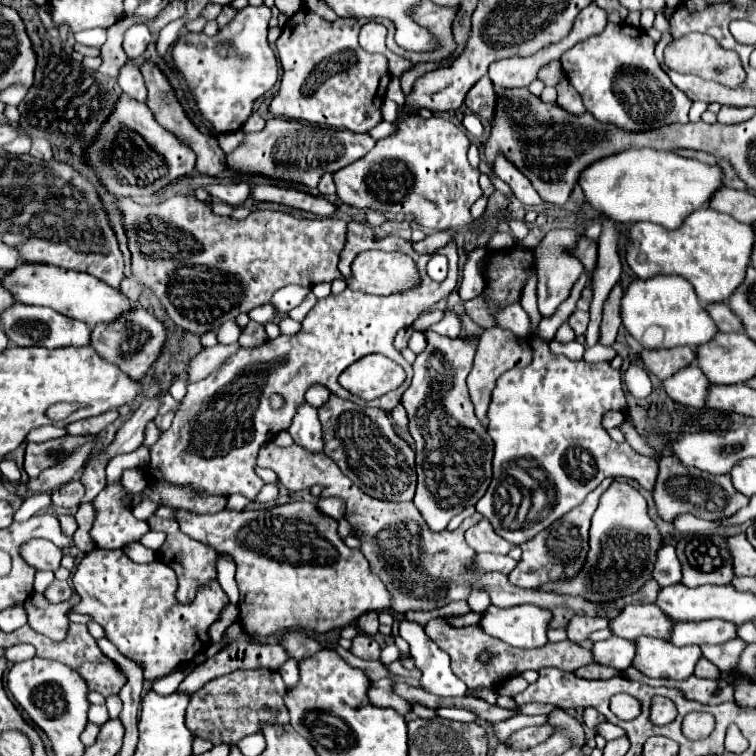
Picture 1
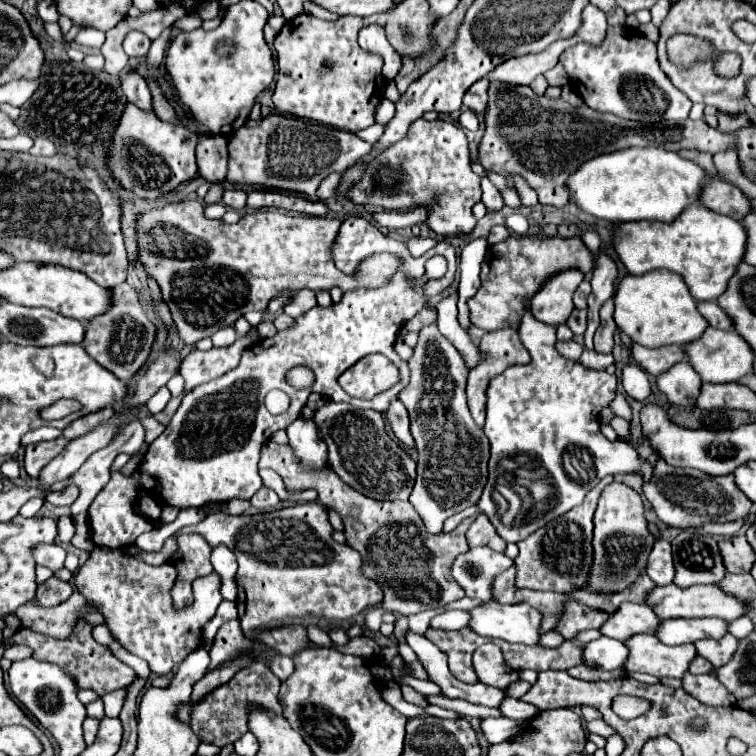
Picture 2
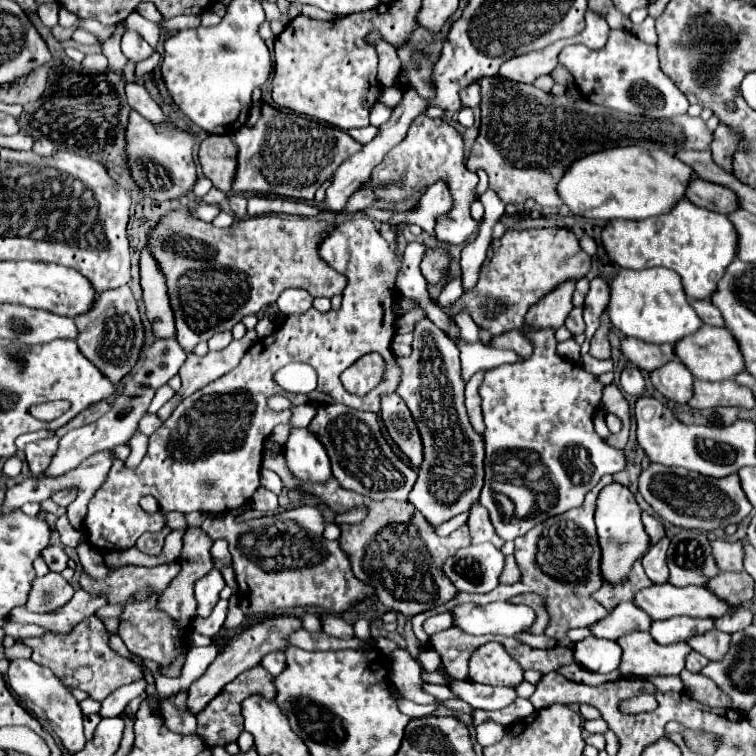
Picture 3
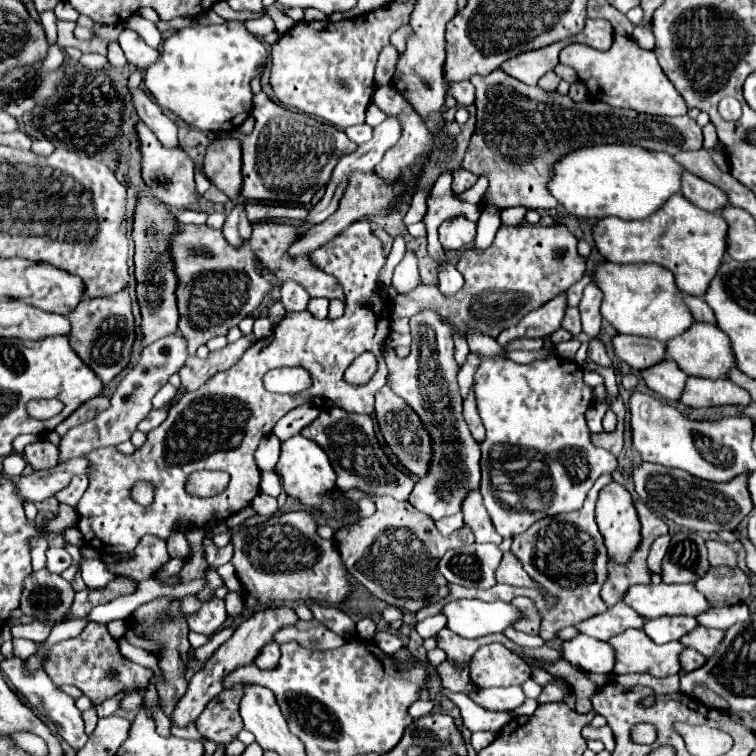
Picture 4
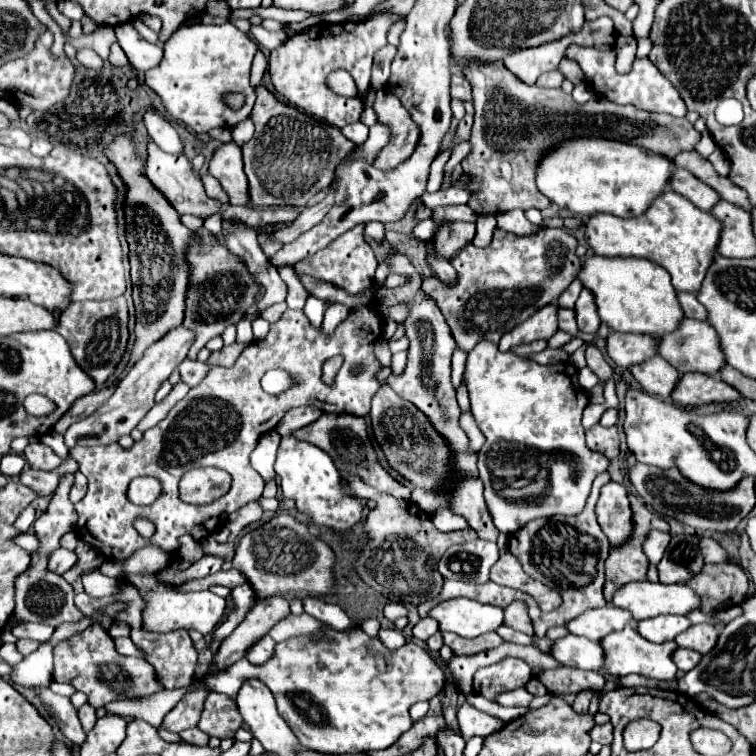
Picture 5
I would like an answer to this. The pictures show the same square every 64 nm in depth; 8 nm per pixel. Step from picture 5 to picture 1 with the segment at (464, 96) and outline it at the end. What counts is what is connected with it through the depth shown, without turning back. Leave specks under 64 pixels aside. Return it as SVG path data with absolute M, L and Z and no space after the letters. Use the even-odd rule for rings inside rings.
M482 76L466 94L466 106L478 114L480 118L492 120L494 108L496 108L496 92L492 86L492 80L488 76Z

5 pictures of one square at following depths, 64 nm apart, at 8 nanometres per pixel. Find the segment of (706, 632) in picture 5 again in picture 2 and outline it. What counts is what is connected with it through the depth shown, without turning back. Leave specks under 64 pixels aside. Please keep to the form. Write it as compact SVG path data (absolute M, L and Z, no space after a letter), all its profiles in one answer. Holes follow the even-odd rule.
M726 634L722 640L698 640L698 644L694 646L698 648L700 656L704 656L708 662L714 664L714 668L720 668L734 656L738 648L738 638Z

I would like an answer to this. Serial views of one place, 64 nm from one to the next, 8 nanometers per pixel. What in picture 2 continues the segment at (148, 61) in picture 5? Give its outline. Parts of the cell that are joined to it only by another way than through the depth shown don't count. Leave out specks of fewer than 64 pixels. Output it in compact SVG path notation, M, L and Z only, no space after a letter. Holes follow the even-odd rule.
M132 30L126 34L126 40L124 40L124 52L132 58L142 58L148 54L148 48L150 48L150 38L138 30Z

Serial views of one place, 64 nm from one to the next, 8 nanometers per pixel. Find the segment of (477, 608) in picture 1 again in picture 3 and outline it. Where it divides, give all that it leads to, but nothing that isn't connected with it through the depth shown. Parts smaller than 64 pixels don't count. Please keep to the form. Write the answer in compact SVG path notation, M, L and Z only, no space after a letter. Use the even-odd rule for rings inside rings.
M470 544L450 556L444 564L446 576L460 592L486 594L498 586L504 554L492 544Z

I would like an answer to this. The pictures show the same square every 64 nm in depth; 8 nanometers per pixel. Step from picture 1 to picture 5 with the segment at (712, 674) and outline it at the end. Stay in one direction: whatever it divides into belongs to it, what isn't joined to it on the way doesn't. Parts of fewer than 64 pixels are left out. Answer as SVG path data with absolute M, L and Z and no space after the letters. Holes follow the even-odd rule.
M678 648L678 650L674 652L674 662L676 662L676 666L678 666L680 670L684 670L684 672L692 670L700 660L702 660L702 654L698 654L698 652L690 650L690 648Z

